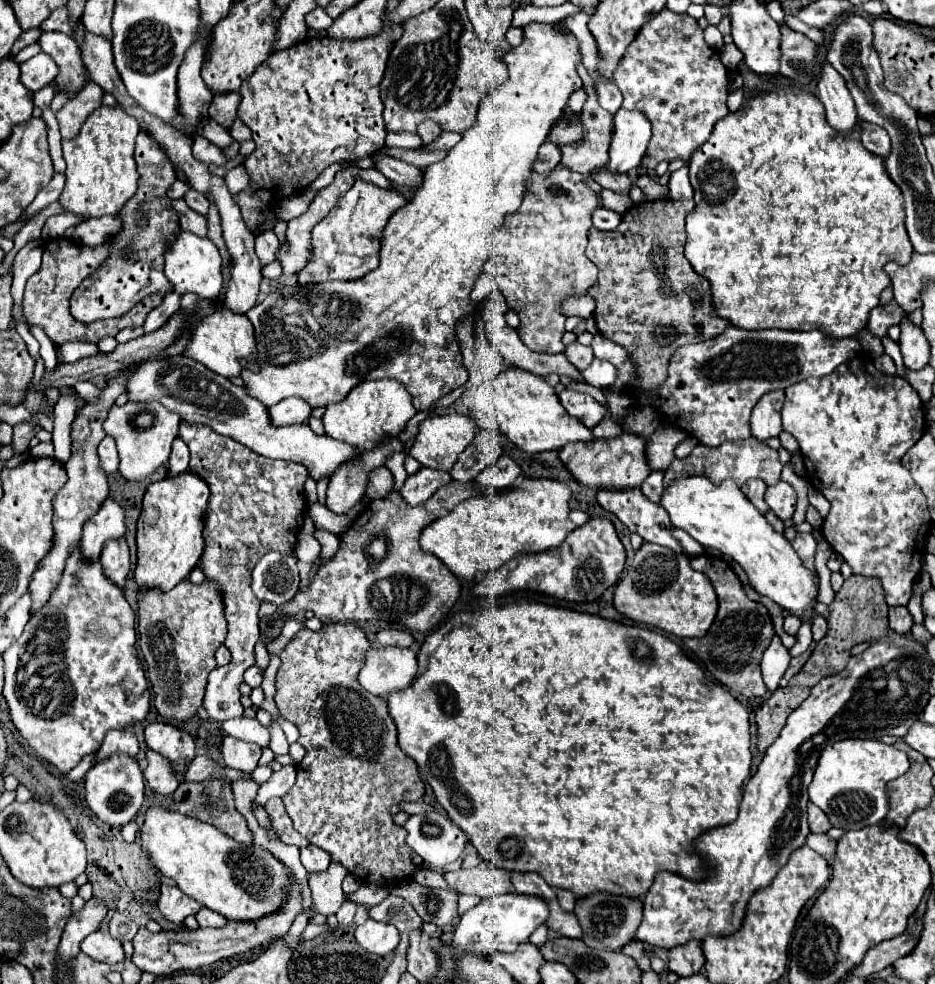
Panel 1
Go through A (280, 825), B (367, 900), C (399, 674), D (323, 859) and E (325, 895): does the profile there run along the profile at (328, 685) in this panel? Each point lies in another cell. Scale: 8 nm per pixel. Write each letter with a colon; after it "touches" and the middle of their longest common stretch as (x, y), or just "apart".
A: touches (292, 822)
B: touches (376, 882)
C: touches (360, 682)
D: touches (322, 849)
E: touches (341, 864)

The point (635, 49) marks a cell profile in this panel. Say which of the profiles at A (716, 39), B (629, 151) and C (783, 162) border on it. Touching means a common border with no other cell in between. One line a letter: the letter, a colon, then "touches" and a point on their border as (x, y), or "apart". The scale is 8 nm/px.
A: touches (707, 43)
B: touches (648, 121)
C: touches (707, 139)

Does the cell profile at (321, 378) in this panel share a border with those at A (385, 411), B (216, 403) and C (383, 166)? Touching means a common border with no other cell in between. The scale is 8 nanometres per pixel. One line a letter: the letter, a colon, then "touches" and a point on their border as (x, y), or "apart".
A: touches (379, 379)
B: touches (255, 398)
C: touches (420, 184)

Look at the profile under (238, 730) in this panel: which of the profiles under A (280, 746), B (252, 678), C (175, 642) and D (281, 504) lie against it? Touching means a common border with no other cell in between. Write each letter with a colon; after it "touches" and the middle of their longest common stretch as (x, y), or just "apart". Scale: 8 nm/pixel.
A: touches (270, 736)
B: apart
C: apart
D: touches (230, 718)

